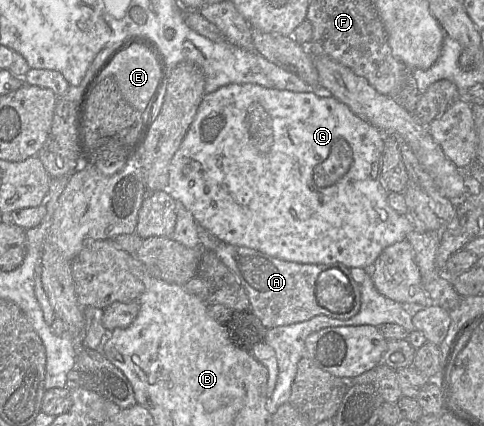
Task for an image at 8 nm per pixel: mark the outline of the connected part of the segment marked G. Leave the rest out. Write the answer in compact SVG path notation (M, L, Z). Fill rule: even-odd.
M232 83L203 96L196 116L170 162L166 192L193 214L199 226L209 230L224 243L255 249L289 262L341 263L349 268L365 269L373 265L386 247L406 239L414 230L411 219L407 215L397 213L387 202L388 191L380 174L384 140L385 135L379 129L361 119L346 104L326 92L294 92L254 83Z

